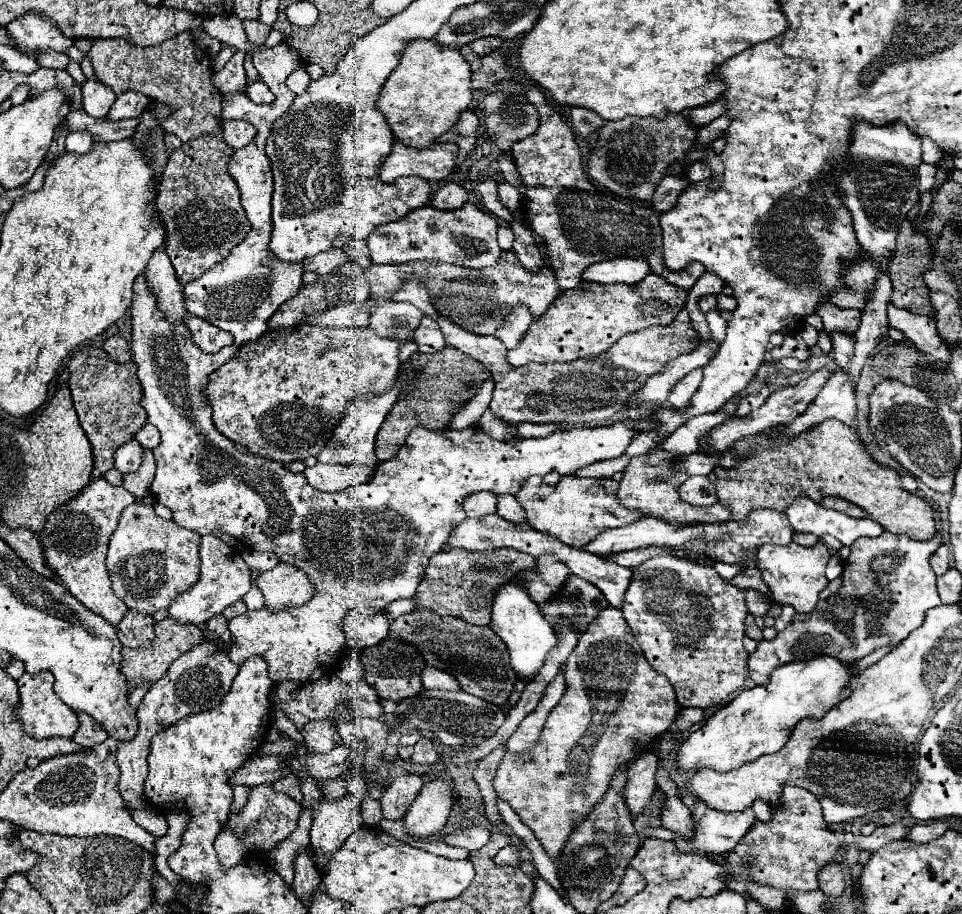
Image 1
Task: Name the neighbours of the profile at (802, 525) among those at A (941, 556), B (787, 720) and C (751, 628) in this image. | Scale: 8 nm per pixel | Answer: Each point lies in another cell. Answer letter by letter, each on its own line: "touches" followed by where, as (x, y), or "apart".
A: apart
B: apart
C: apart

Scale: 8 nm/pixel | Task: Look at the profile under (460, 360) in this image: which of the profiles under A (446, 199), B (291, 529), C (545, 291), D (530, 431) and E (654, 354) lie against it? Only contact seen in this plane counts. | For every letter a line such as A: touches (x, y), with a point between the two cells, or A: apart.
A: apart
B: touches (408, 435)
C: apart
D: apart
E: touches (471, 357)

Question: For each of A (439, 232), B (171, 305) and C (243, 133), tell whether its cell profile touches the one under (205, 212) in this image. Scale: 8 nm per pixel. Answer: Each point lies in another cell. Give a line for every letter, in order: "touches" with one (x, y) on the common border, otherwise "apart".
A: apart
B: touches (172, 266)
C: touches (226, 140)

